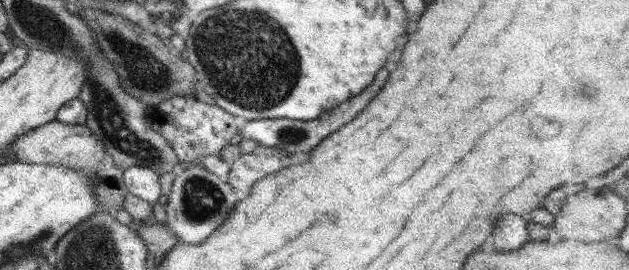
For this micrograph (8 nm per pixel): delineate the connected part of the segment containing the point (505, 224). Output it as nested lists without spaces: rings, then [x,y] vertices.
[[[507,214],[496,220],[493,226],[493,248],[499,252],[509,252],[529,242],[529,222],[525,217]]]

